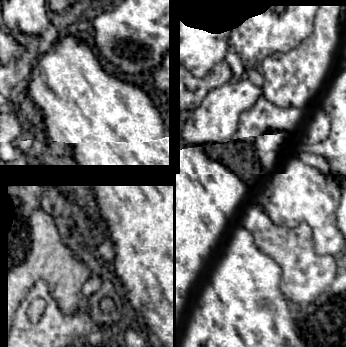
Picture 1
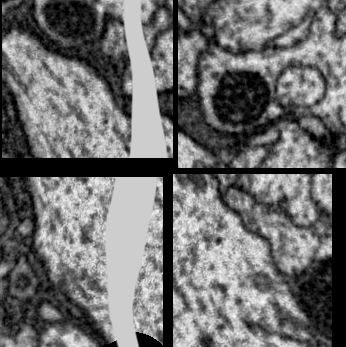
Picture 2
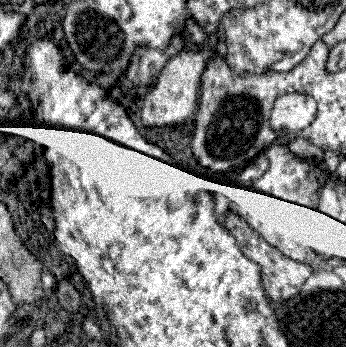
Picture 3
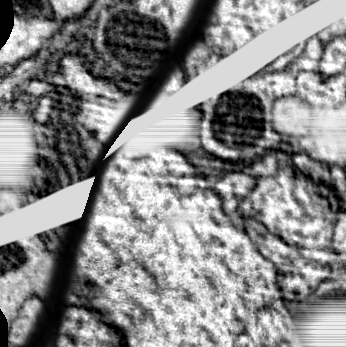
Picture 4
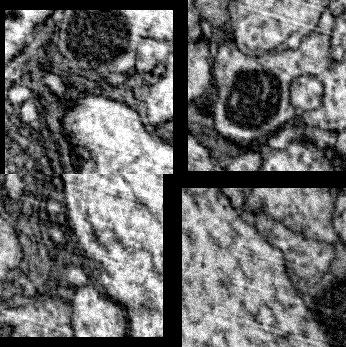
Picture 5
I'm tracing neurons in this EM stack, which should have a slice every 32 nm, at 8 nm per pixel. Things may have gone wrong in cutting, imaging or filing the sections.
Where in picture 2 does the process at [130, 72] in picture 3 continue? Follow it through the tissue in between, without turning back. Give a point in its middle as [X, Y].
[120, 43]

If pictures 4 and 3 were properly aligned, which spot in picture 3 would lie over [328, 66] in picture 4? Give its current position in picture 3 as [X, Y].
[331, 67]

